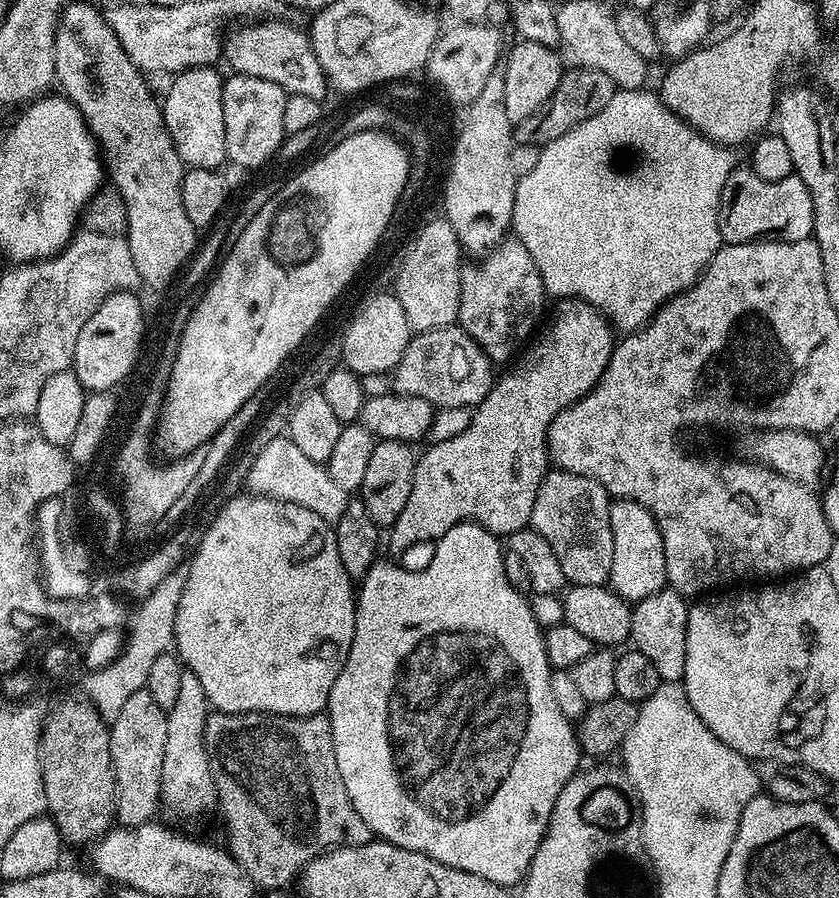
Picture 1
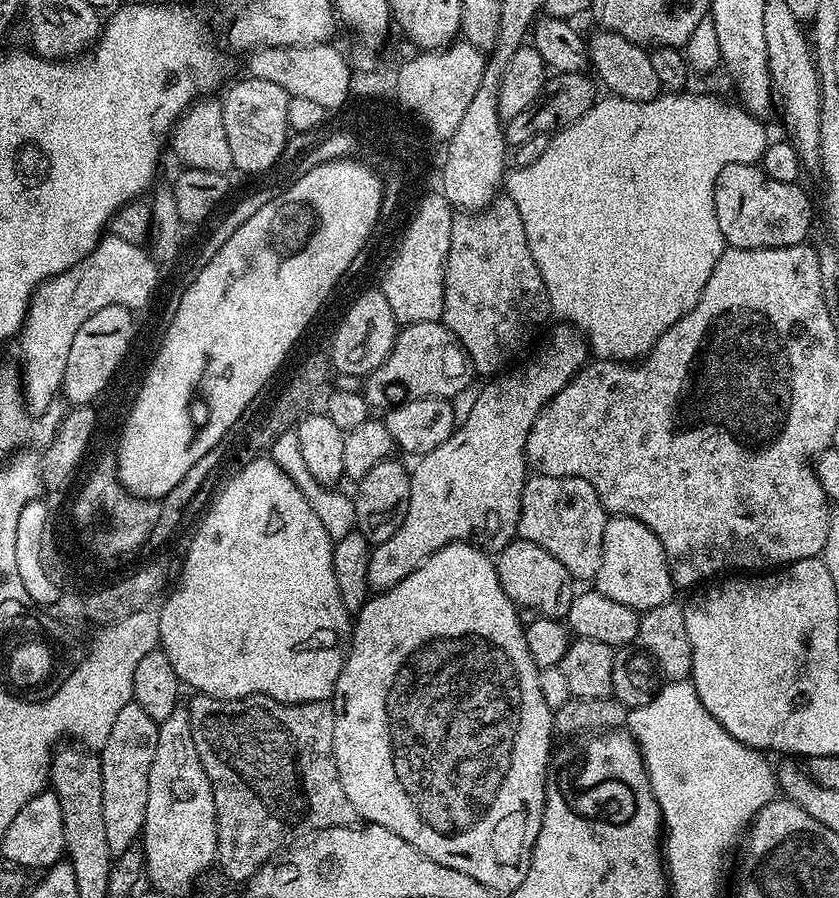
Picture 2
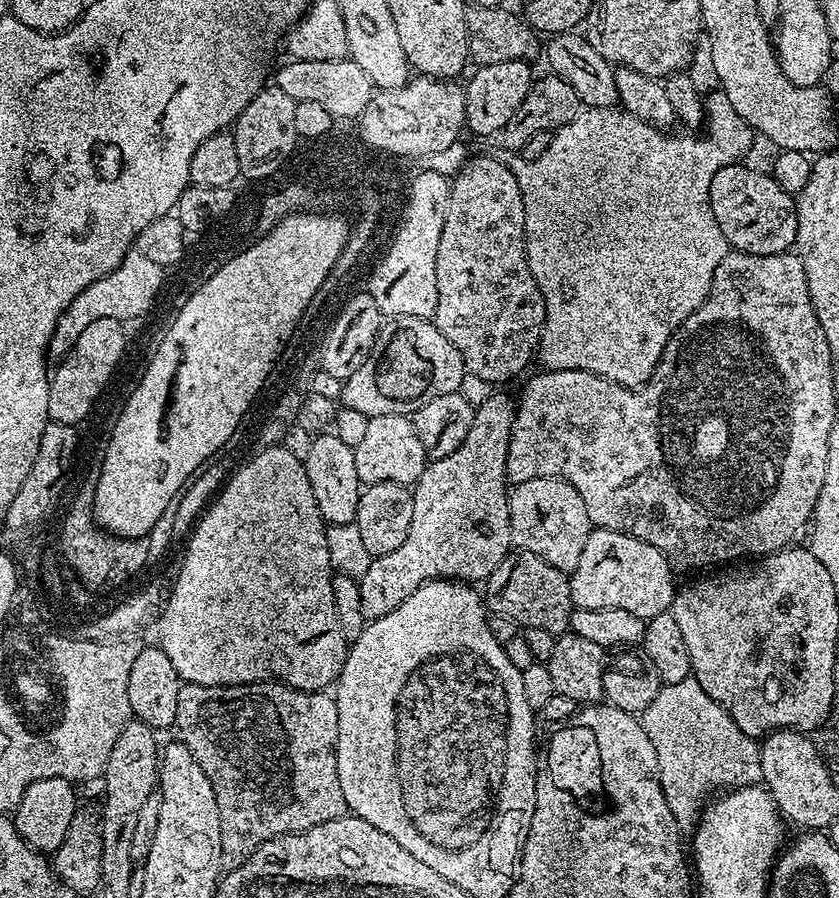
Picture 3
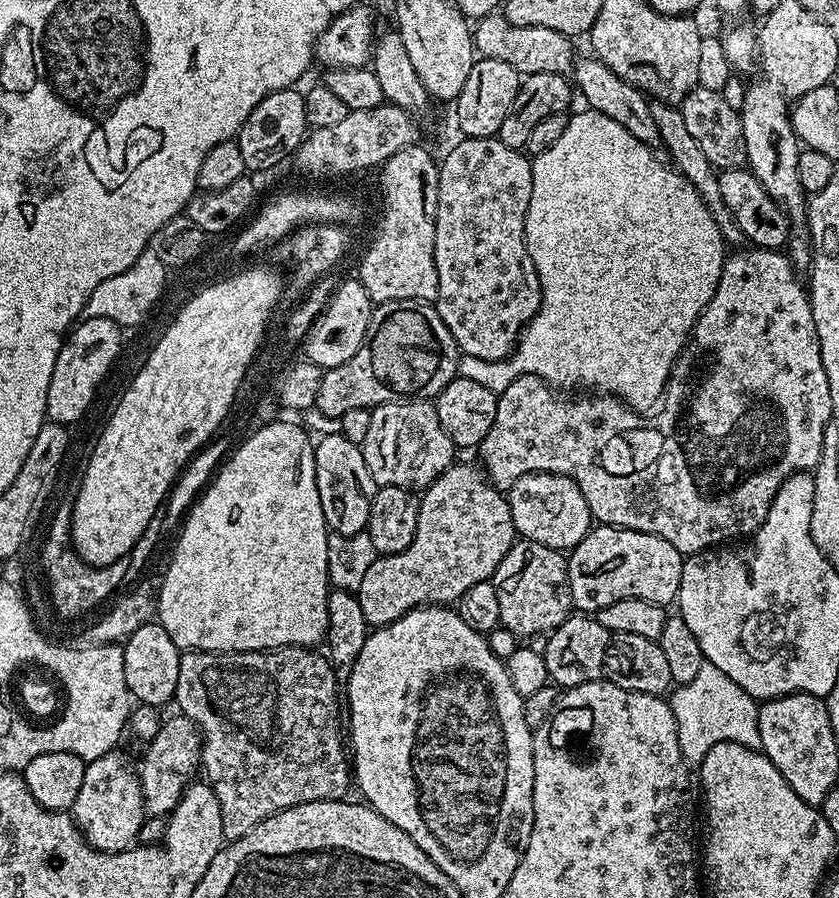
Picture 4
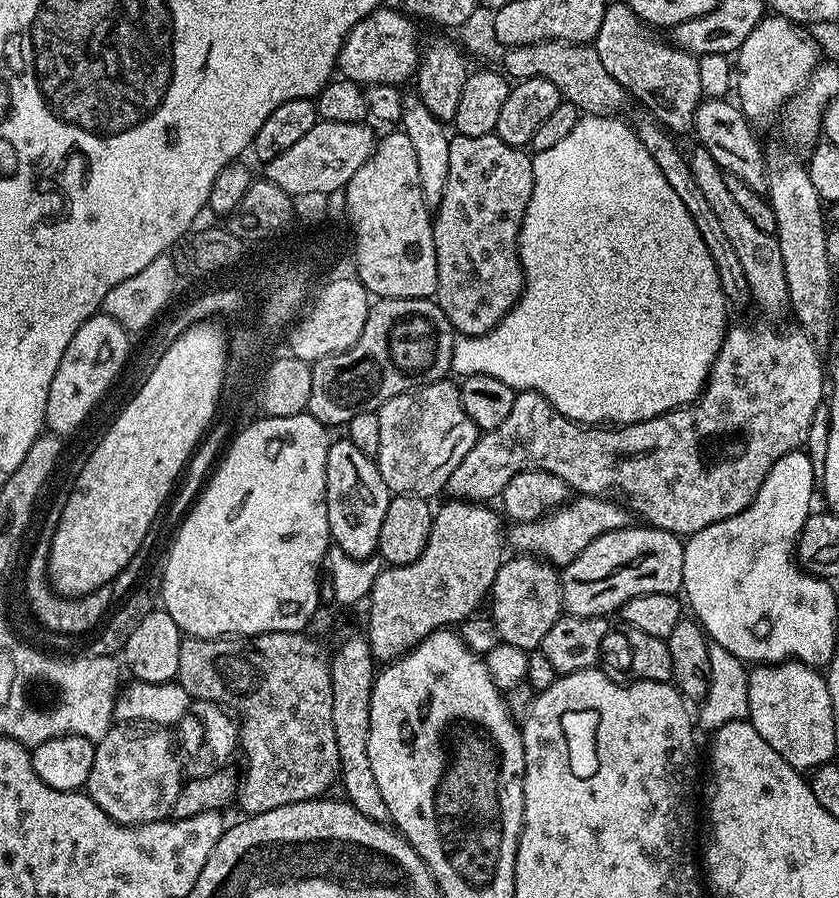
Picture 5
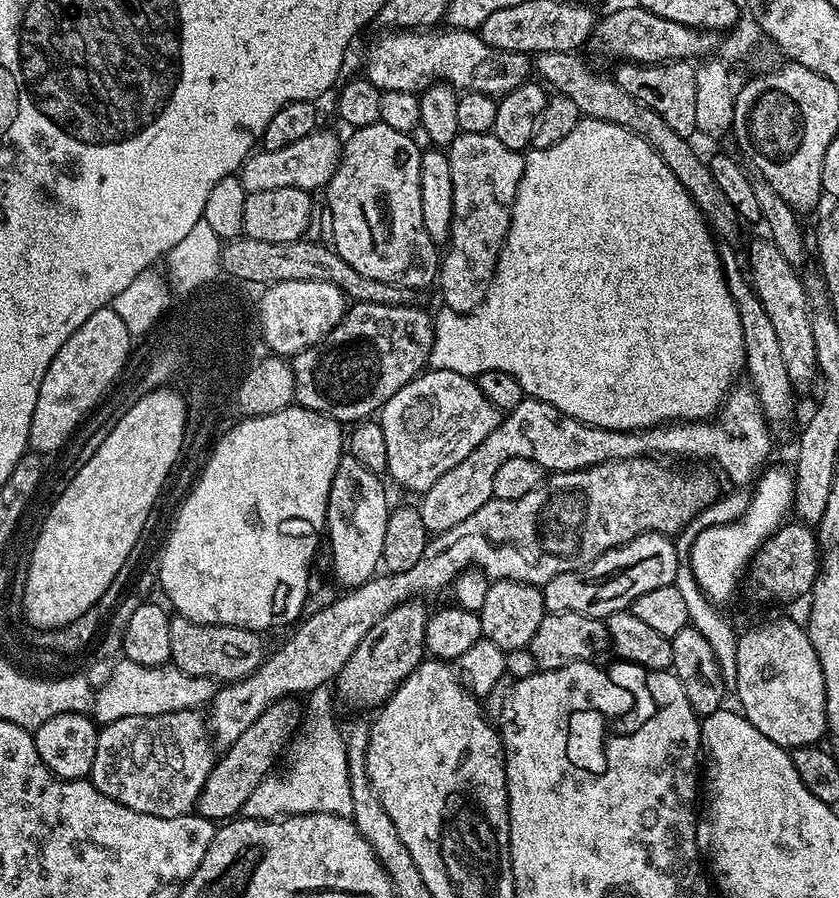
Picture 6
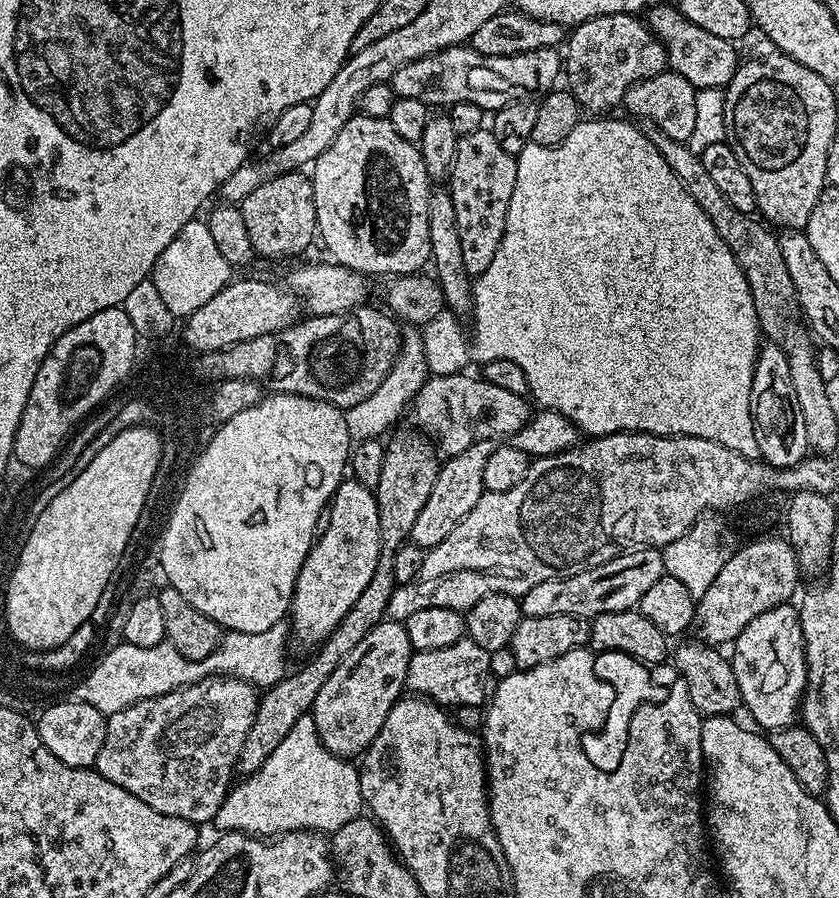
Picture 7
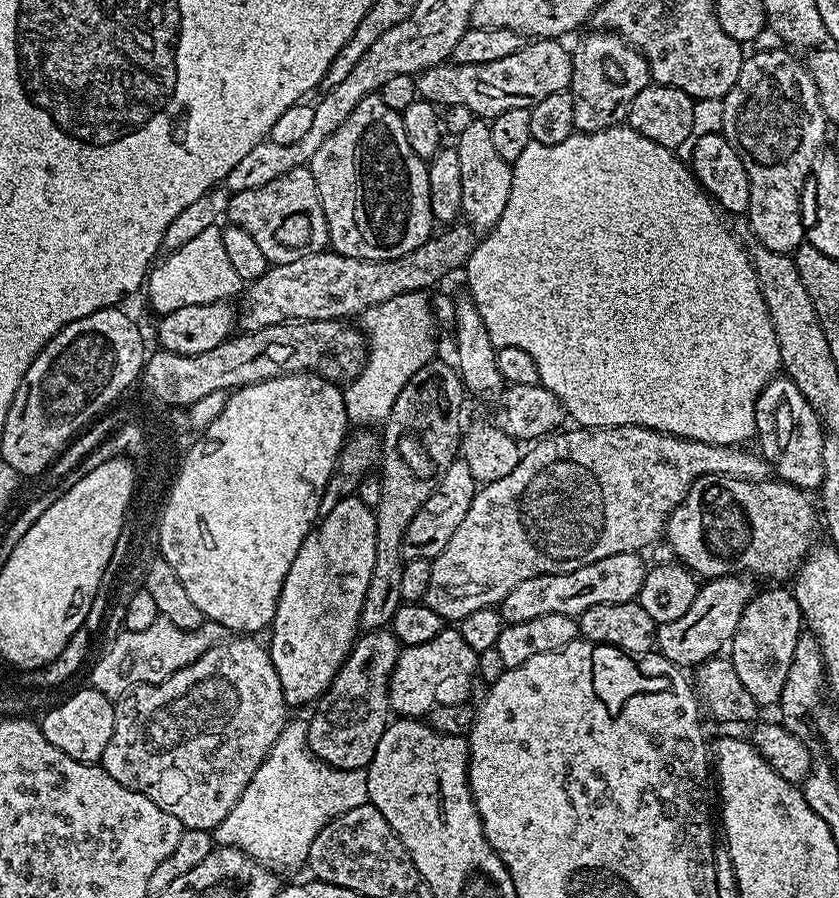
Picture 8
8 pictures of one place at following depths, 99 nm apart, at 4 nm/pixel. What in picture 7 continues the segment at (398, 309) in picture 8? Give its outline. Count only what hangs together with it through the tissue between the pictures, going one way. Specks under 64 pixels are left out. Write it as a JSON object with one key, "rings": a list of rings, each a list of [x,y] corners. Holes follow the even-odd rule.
{"rings":[[[419,335],[403,337],[400,345],[400,355],[394,362],[394,366],[390,370],[390,374],[382,382],[382,386],[378,386],[378,390],[374,394],[370,394],[370,398],[366,398],[366,402],[358,402],[358,406],[347,409],[344,417],[346,418],[346,430],[349,437],[356,442],[376,442],[381,438],[380,435],[399,418],[400,415],[405,415],[406,409],[411,405],[413,398],[418,394],[418,390],[424,384],[424,381],[429,379],[430,373],[426,362],[424,361],[424,342]]]}

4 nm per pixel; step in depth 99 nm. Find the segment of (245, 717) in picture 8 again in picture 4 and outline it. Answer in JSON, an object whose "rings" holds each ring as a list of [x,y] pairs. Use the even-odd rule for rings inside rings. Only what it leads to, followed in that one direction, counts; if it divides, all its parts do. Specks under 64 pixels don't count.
{"rings":[[[120,750],[102,754],[87,761],[82,774],[82,787],[74,798],[70,815],[88,843],[100,852],[123,852],[135,841],[146,813],[144,795],[137,769],[128,765]]]}

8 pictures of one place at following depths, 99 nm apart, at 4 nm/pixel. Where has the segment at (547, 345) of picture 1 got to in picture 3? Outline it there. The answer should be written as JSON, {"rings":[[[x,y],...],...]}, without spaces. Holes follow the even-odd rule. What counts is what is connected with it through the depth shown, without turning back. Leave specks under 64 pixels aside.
{"rings":[[[504,390],[493,391],[481,404],[476,405],[474,422],[470,434],[462,438],[462,446],[442,458],[425,463],[422,474],[412,488],[414,515],[410,530],[402,546],[390,550],[390,554],[371,557],[369,568],[359,578],[362,590],[362,614],[368,620],[376,620],[382,614],[394,610],[418,586],[435,578],[457,578],[462,582],[487,581],[494,570],[508,557],[514,548],[514,537],[510,526],[510,481],[508,479],[508,451],[510,436],[516,417],[517,401]]]}

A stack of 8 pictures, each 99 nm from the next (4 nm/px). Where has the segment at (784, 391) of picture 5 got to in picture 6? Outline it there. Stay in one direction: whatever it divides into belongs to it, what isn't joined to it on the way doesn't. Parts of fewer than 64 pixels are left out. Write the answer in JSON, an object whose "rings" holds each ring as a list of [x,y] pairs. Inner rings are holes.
{"rings":[[[744,386],[733,387],[732,391],[728,393],[724,398],[723,404],[720,405],[718,413],[719,419],[724,419],[724,424],[712,424],[716,422],[709,422],[708,420],[693,420],[691,422],[668,422],[663,426],[657,426],[647,429],[643,432],[611,432],[605,428],[592,428],[588,424],[578,422],[574,418],[570,418],[566,414],[562,414],[558,410],[554,410],[554,406],[550,406],[546,402],[541,400],[533,400],[531,398],[525,398],[522,402],[518,402],[518,406],[514,406],[514,410],[507,413],[501,419],[500,424],[495,430],[482,441],[479,446],[476,447],[470,454],[466,454],[466,458],[462,458],[462,462],[458,462],[458,466],[454,466],[454,470],[446,470],[446,474],[442,474],[442,478],[438,478],[438,482],[434,482],[434,486],[430,486],[430,490],[426,490],[418,501],[418,507],[422,514],[422,526],[426,526],[426,530],[430,534],[439,534],[450,530],[454,526],[458,526],[458,522],[466,522],[466,518],[470,518],[474,514],[474,510],[482,510],[482,506],[486,506],[486,502],[493,499],[492,491],[494,490],[494,474],[498,474],[498,470],[502,467],[502,462],[506,462],[510,458],[517,456],[518,458],[530,458],[530,462],[538,462],[538,466],[547,470],[549,473],[553,472],[574,472],[576,470],[582,470],[583,468],[589,468],[595,464],[604,464],[607,460],[625,460],[626,458],[634,458],[635,456],[647,456],[649,458],[668,458],[664,456],[685,456],[688,460],[713,460],[722,471],[728,475],[728,480],[732,486],[746,486],[742,484],[751,485],[753,481],[757,479],[758,473],[769,463],[768,455],[772,452],[772,439],[774,439],[773,433],[770,431],[768,424],[764,420],[764,415],[760,409],[760,403],[756,397],[755,392],[751,387]]]}

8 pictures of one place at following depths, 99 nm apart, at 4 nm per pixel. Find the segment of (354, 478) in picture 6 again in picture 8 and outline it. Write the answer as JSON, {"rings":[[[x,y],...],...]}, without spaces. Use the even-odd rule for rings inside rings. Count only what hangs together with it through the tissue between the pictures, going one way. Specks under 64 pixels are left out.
{"rings":[[[353,494],[338,501],[334,510],[323,513],[322,519],[302,542],[298,554],[294,554],[294,562],[286,574],[286,582],[282,582],[282,594],[270,625],[272,641],[266,644],[274,670],[278,670],[278,682],[282,682],[284,701],[289,706],[319,701],[352,651],[361,627],[360,615],[362,602],[366,598],[366,586],[370,586],[370,574],[374,570],[375,549],[375,511],[362,506]]]}

